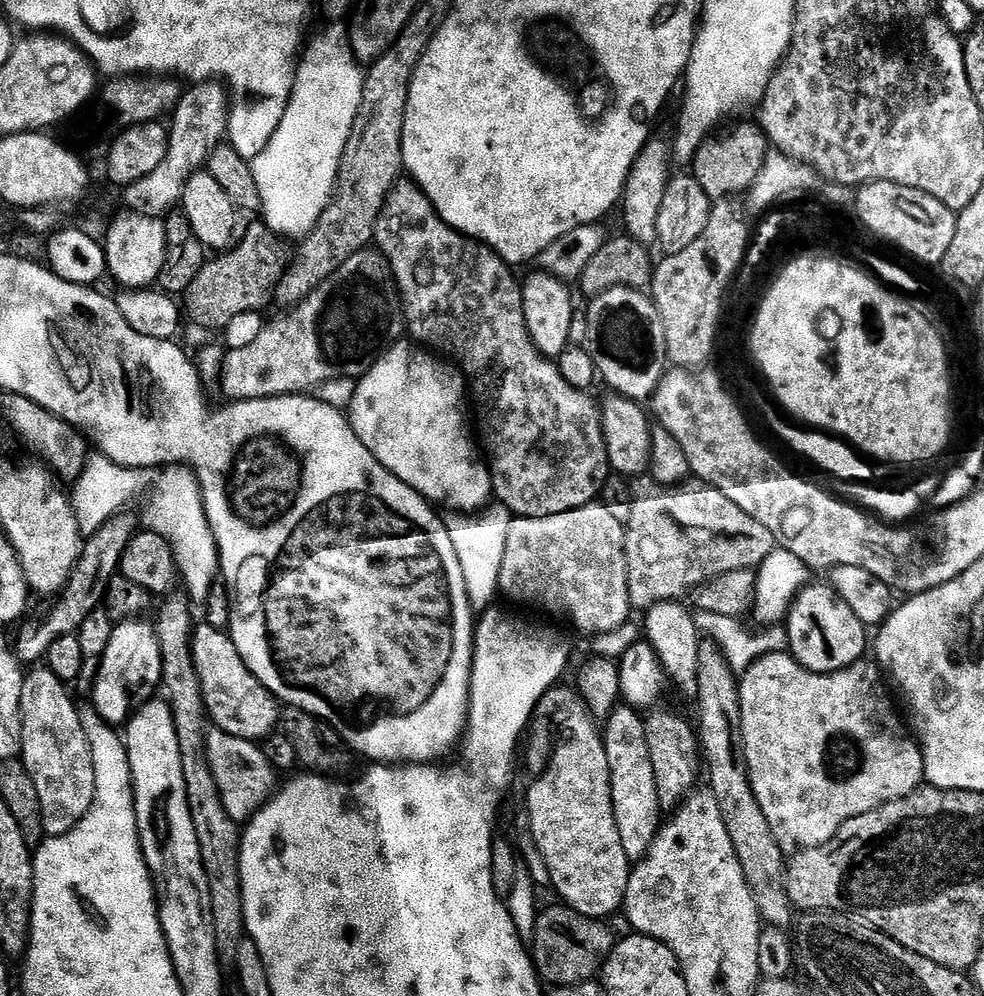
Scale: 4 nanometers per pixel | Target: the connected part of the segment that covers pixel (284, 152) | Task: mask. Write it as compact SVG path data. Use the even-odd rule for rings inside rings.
M328 32L312 43L310 49L305 49L297 63L286 114L267 148L250 162L261 198L262 220L277 238L307 236L334 197L338 183L334 175L338 164L336 160L344 142L352 140L352 128L366 93L365 71L356 72L356 66L350 64L351 56L346 52L350 46L345 37ZM307 192L309 212L304 209Z

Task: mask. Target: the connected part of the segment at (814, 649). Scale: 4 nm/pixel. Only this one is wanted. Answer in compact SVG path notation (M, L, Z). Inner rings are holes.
M805 588L786 617L788 636L792 639L791 655L812 672L840 672L843 668L851 668L865 659L864 652L867 653L870 646L867 625L861 622L849 603L828 588Z

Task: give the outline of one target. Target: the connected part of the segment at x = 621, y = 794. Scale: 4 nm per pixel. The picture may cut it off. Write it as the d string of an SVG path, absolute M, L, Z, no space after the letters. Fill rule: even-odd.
M618 706L608 717L602 734L607 762L610 765L610 790L618 822L618 834L622 838L622 846L629 860L633 862L644 858L662 825L658 787L650 760L649 729L637 716L639 715L634 708Z

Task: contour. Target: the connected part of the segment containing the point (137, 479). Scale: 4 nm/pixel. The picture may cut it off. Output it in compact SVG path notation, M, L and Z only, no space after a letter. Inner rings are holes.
M96 452L88 460L88 467L84 470L84 475L80 478L79 490L71 493L72 513L74 519L79 524L81 537L89 538L110 519L112 509L122 510L129 504L140 499L144 494L146 500L144 512L142 511L143 527L163 539L167 540L174 556L174 562L178 565L179 575L182 577L183 587L188 587L188 592L196 600L204 600L212 592L212 583L218 580L220 572L220 559L217 556L217 543L215 529L208 518L207 508L204 500L198 500L196 490L186 490L184 492L184 476L188 476L192 468L188 465L167 465L161 470L155 468L124 468L116 464L103 453Z

